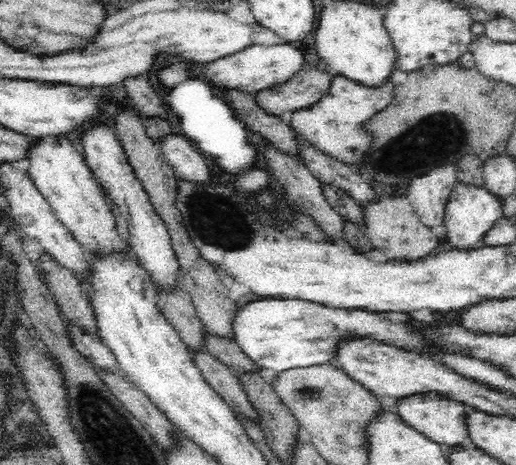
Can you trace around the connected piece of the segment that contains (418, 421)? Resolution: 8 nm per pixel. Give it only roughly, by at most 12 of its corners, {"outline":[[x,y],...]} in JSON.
{"outline":[[426,393],[398,399],[402,422],[440,445],[472,444],[469,410]]}

